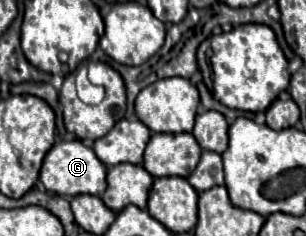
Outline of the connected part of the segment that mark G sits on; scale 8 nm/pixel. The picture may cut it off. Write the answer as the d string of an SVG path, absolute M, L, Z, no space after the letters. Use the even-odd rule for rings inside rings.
M80 140L58 142L50 148L44 158L40 180L44 188L58 196L78 196L78 194L102 194L106 190L106 166L98 160L90 146L84 146Z

